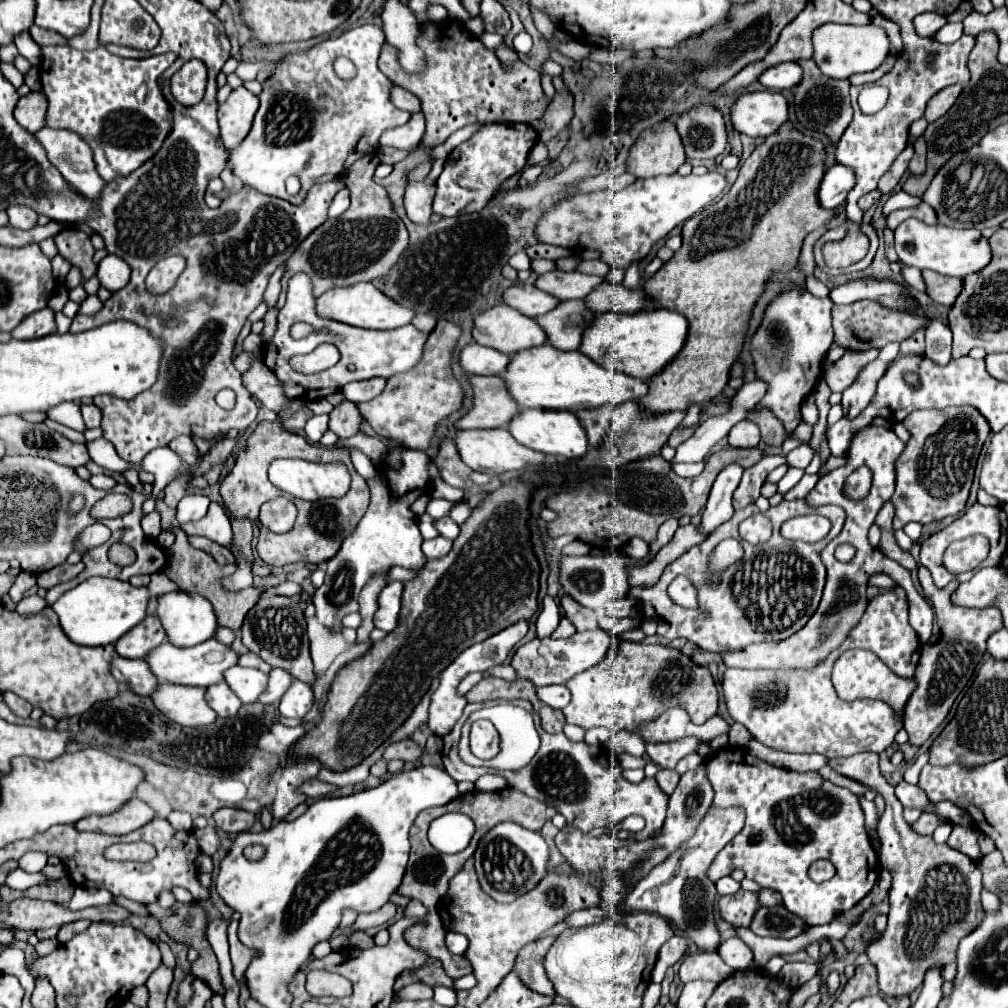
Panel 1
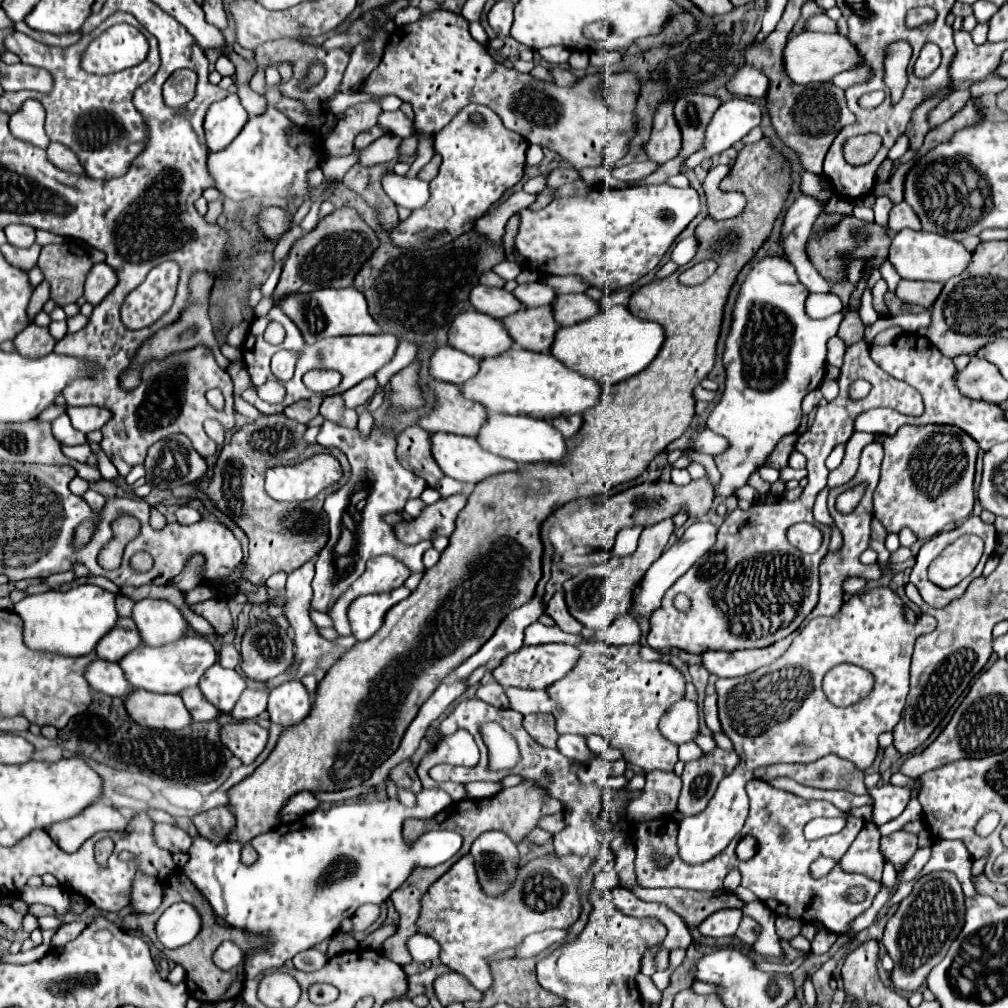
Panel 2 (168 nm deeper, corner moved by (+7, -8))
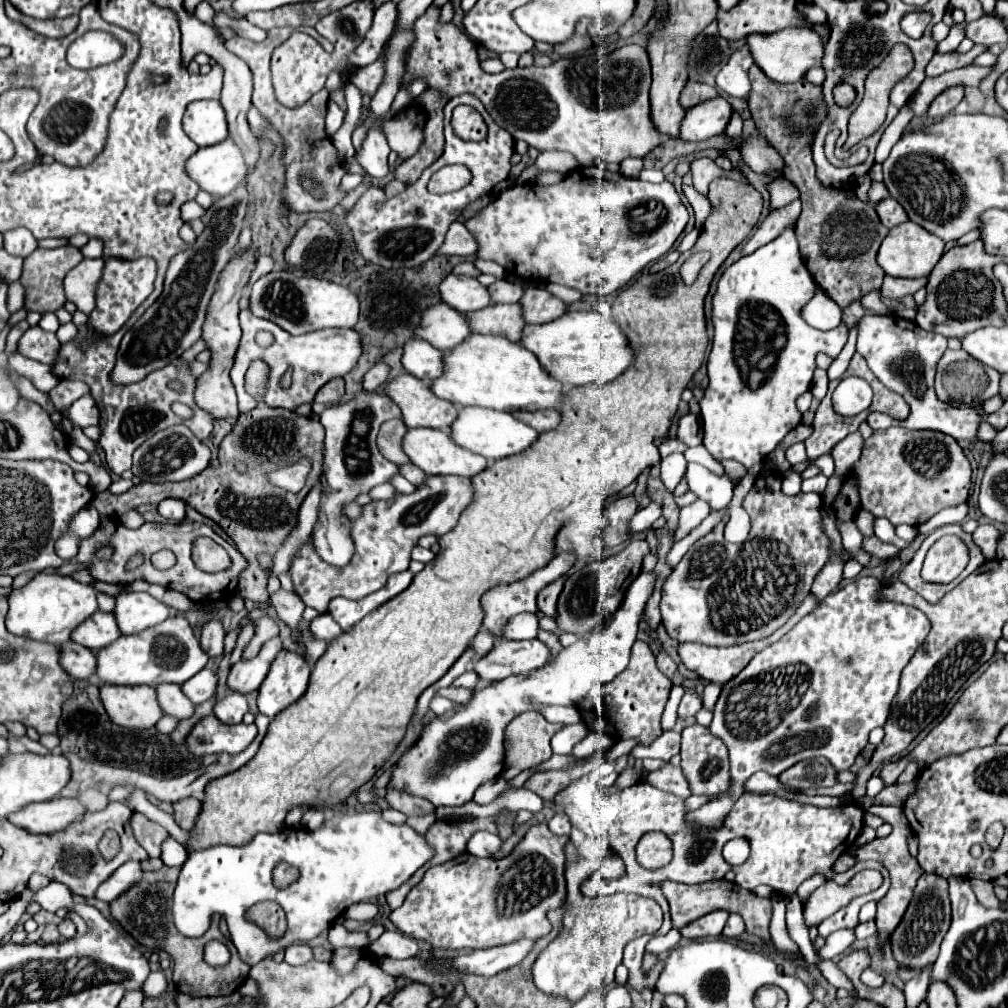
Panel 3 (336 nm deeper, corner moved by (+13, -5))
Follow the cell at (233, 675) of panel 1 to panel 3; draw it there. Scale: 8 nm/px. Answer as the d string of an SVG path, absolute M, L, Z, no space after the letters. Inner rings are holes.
M204 668L194 678L184 682L184 694L186 698L190 698L190 702L202 704L216 694L216 686L218 686L218 676L212 670Z

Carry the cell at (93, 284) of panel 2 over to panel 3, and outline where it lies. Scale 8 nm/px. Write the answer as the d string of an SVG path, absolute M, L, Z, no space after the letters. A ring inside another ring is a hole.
M84 258L76 268L72 268L64 280L66 298L76 304L76 308L84 314L90 314L96 306L96 284L102 276L104 260L96 258Z

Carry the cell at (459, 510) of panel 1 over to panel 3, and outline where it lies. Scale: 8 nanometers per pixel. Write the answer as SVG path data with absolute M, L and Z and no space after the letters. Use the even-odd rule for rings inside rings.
M426 476L424 484L416 486L412 494L396 492L390 500L372 500L370 504L362 506L360 518L352 520L350 534L354 538L354 556L346 566L338 568L322 562L322 558L318 558L318 552L314 550L312 540L300 546L290 562L294 592L302 598L306 606L324 614L328 612L328 602L332 598L344 597L358 601L380 590L390 574L408 568L410 552L422 536L444 536L456 526L460 514L470 506L472 496L474 488L470 478Z

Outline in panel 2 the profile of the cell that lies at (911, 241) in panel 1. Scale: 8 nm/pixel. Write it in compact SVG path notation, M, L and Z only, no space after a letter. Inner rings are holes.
M904 229L892 237L892 245L888 251L888 259L896 267L902 279L918 279L918 281L940 281L946 283L948 279L960 275L972 261L972 251L968 251L962 243L940 237L928 231L912 231Z

